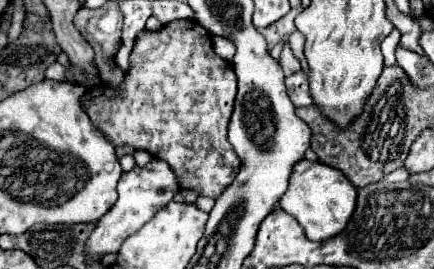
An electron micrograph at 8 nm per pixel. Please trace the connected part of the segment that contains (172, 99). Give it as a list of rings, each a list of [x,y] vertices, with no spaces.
[[[176,20],[158,32],[142,32],[130,54],[130,70],[126,72],[122,86],[118,90],[104,84],[90,88],[84,96],[84,108],[90,120],[114,146],[130,144],[138,150],[146,150],[154,158],[166,160],[166,164],[178,172],[178,184],[182,184],[182,188],[194,190],[198,196],[218,198],[234,182],[240,168],[240,160],[226,136],[234,96],[234,68],[230,62],[216,56],[210,34],[196,20]]]

